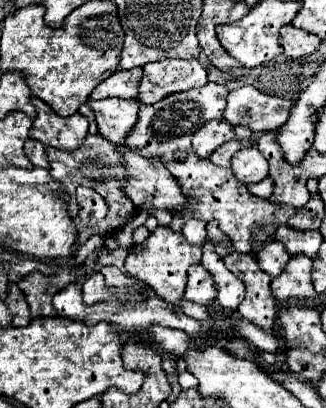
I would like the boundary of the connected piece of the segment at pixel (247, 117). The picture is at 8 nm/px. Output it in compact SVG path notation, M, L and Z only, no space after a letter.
M242 86L228 94L224 120L232 126L244 124L252 132L268 132L286 122L292 104L294 100L262 94L254 86Z

